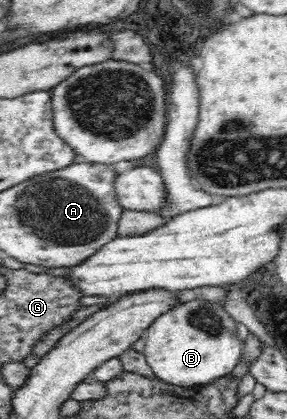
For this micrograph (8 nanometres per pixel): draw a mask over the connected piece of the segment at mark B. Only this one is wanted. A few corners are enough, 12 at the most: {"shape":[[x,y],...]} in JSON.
{"shape":[[182,302],[145,331],[153,374],[181,387],[232,372],[244,342],[217,303]]}

